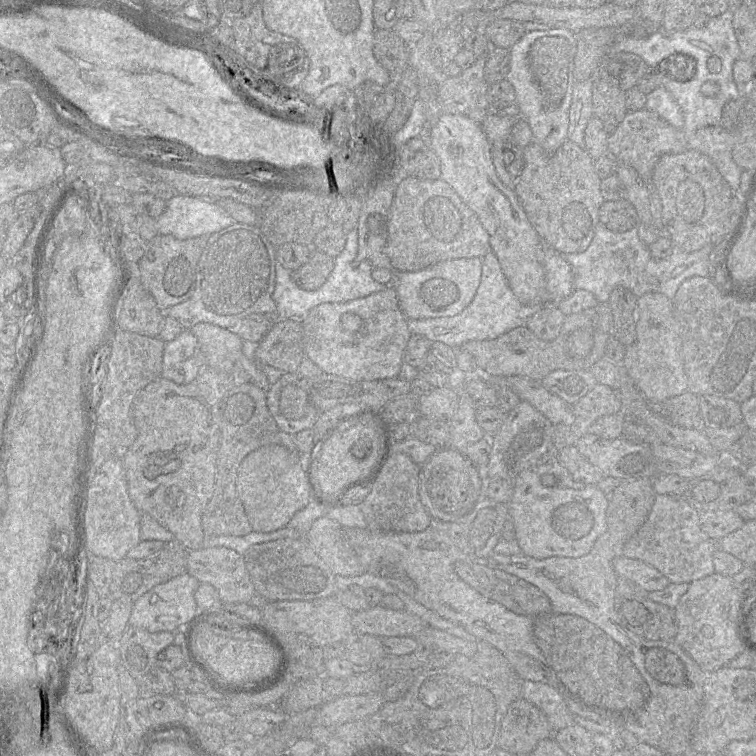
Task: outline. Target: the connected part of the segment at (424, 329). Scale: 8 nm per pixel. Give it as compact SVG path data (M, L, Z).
M489 251L481 261L480 283L471 302L455 316L408 319L411 334L421 334L430 341L442 342L457 351L468 341L495 339L524 323L525 307L512 292L494 253Z

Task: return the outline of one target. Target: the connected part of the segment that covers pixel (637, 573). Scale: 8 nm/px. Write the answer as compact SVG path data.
M624 555L614 560L613 568L618 577L634 582L647 592L662 590L670 584L668 578L655 567Z

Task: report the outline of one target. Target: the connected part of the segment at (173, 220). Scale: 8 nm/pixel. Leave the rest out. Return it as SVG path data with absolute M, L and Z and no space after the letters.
M175 194L166 201L164 212L156 219L156 228L159 234L185 240L211 235L234 223L216 200Z

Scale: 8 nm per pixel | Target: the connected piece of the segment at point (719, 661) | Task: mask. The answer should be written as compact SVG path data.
M716 572L689 584L688 590L675 607L676 636L674 641L695 660L703 671L711 673L726 666L743 651L742 644L736 634L739 600L743 591L735 587L732 577Z

